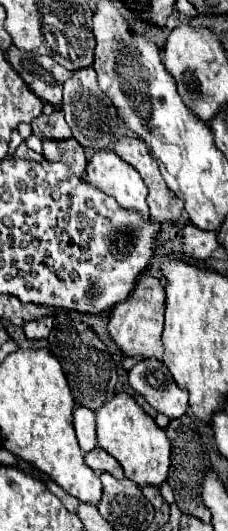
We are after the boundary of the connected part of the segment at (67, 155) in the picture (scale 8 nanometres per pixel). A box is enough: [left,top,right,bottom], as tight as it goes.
[43,138,87,178]

